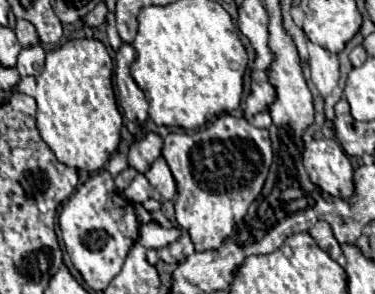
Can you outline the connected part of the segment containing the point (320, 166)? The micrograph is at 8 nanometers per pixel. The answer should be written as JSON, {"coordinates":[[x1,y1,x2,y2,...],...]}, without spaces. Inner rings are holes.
{"coordinates":[[313,140,305,144,303,166,315,186,335,198,353,194,353,166,335,140]]}

